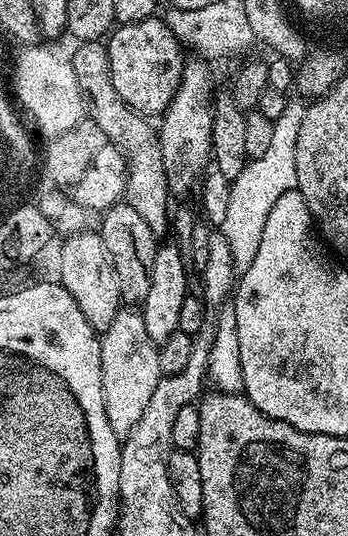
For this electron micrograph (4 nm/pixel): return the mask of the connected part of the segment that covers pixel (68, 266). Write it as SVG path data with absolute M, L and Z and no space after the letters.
M97 230L78 231L63 241L62 248L58 251L58 275L62 287L68 289L68 293L72 293L76 300L76 305L80 305L80 313L88 317L88 323L99 333L106 331L124 300L120 293L120 281L116 281L116 269Z

